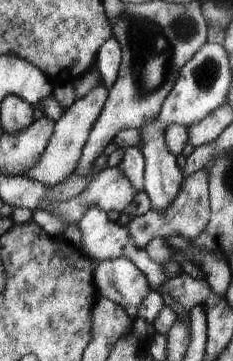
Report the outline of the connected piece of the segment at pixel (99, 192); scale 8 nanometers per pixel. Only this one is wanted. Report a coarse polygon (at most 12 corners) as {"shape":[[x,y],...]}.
{"shape":[[119,167],[70,201],[46,205],[68,224],[91,207],[123,213],[138,190]]}

